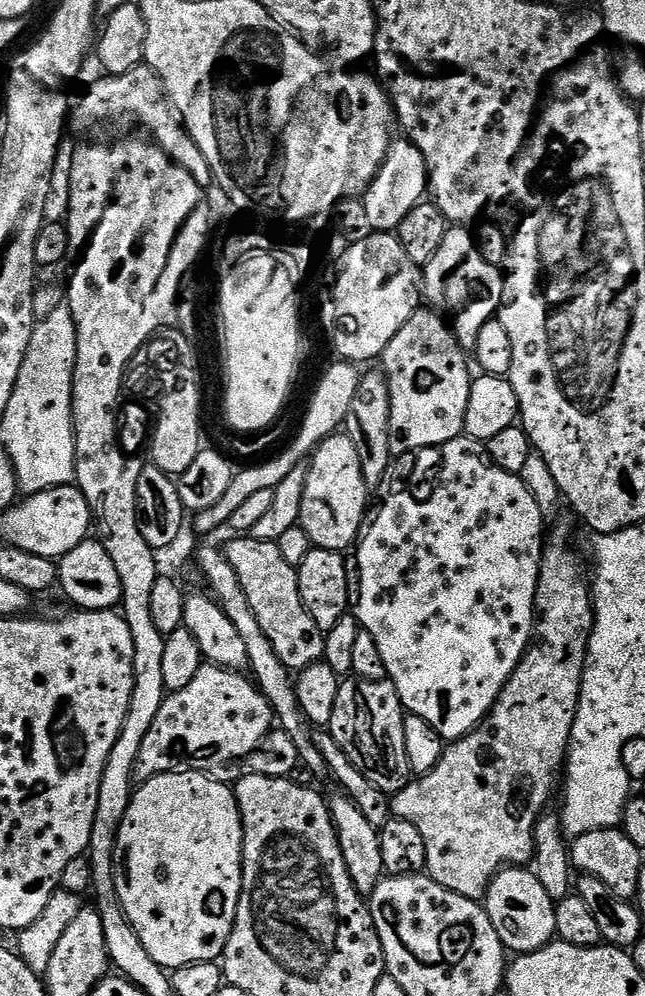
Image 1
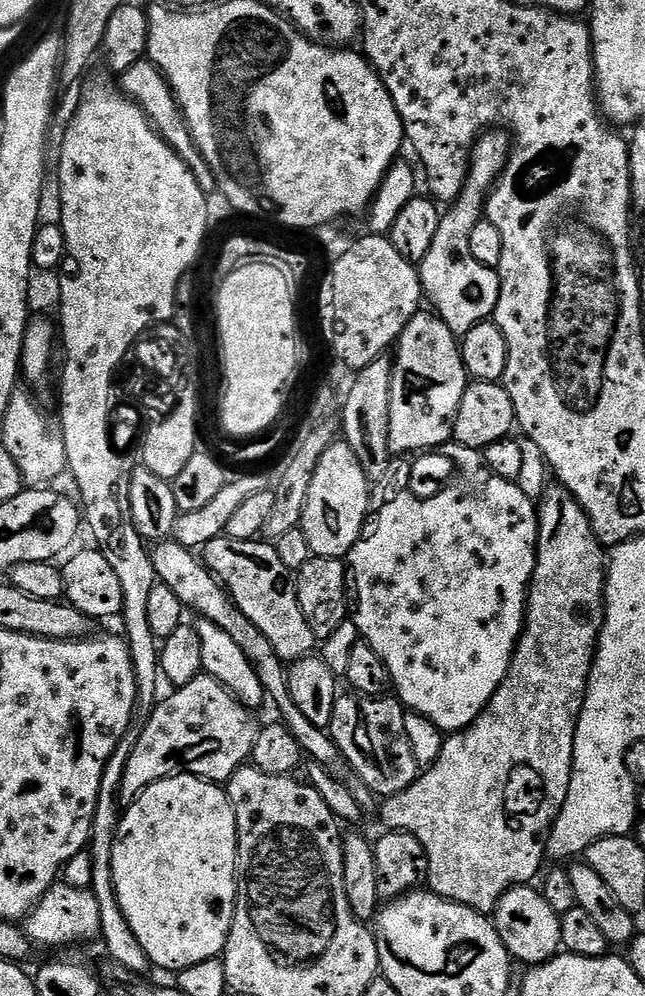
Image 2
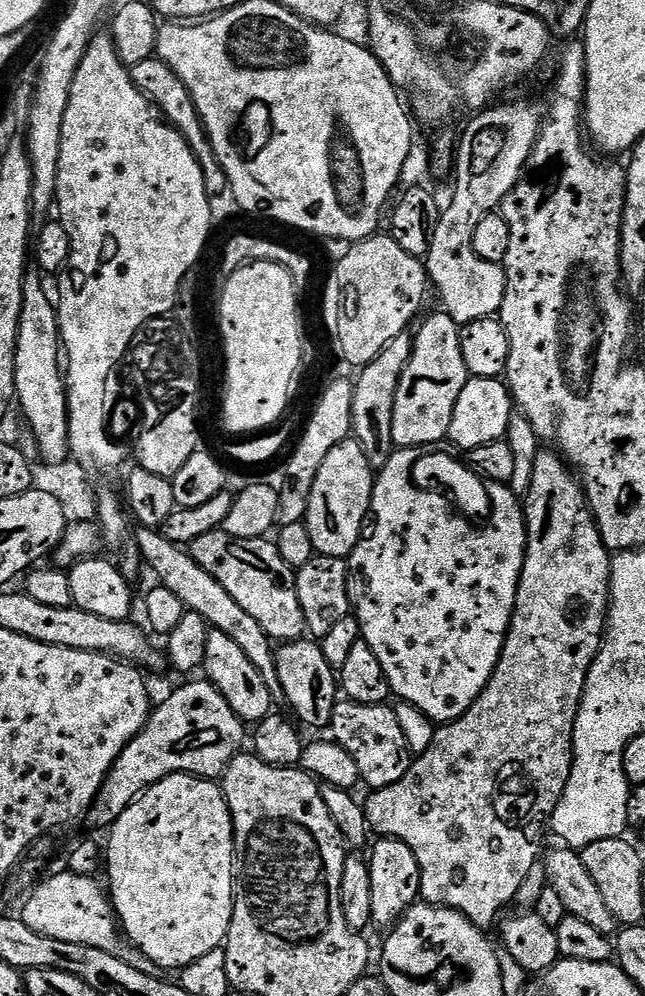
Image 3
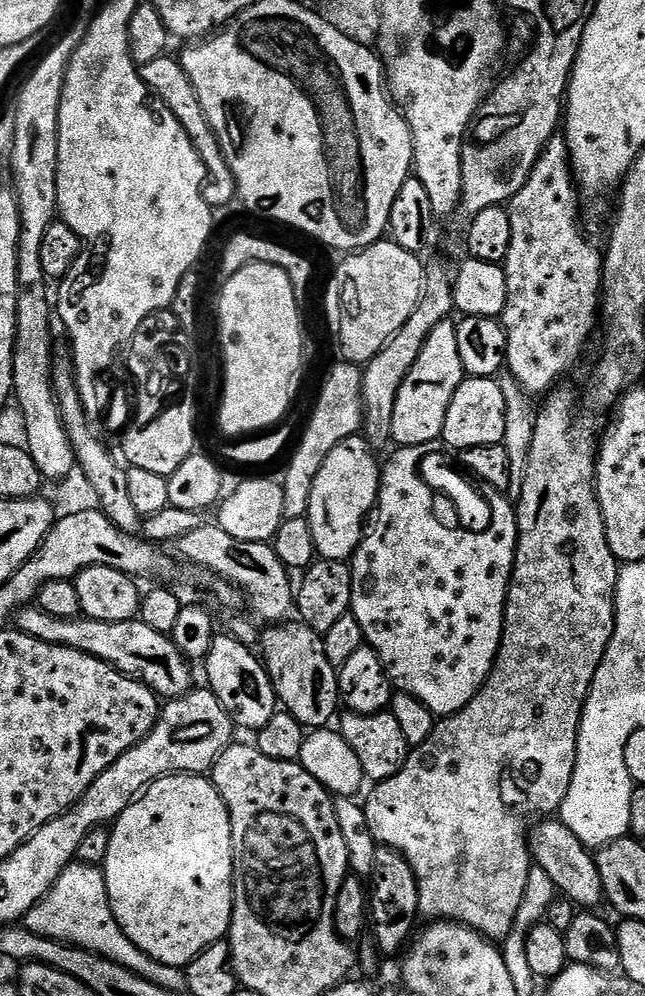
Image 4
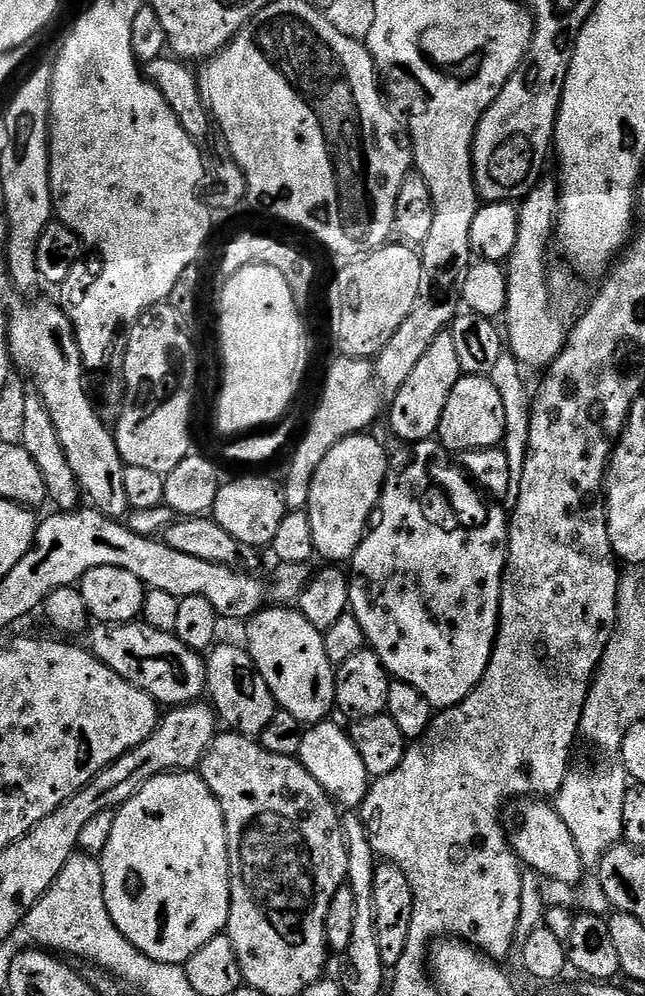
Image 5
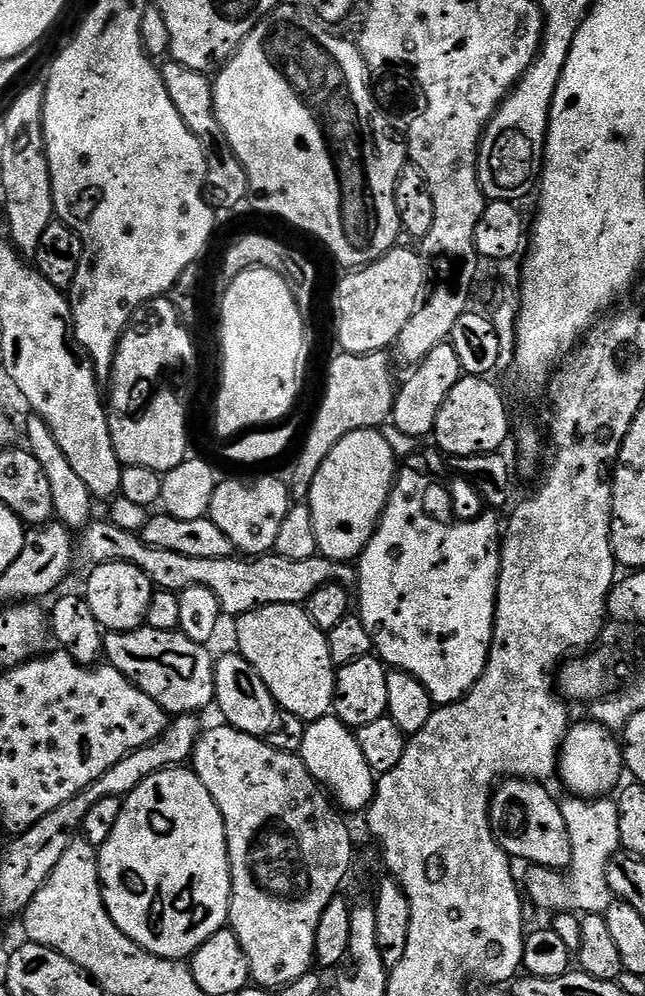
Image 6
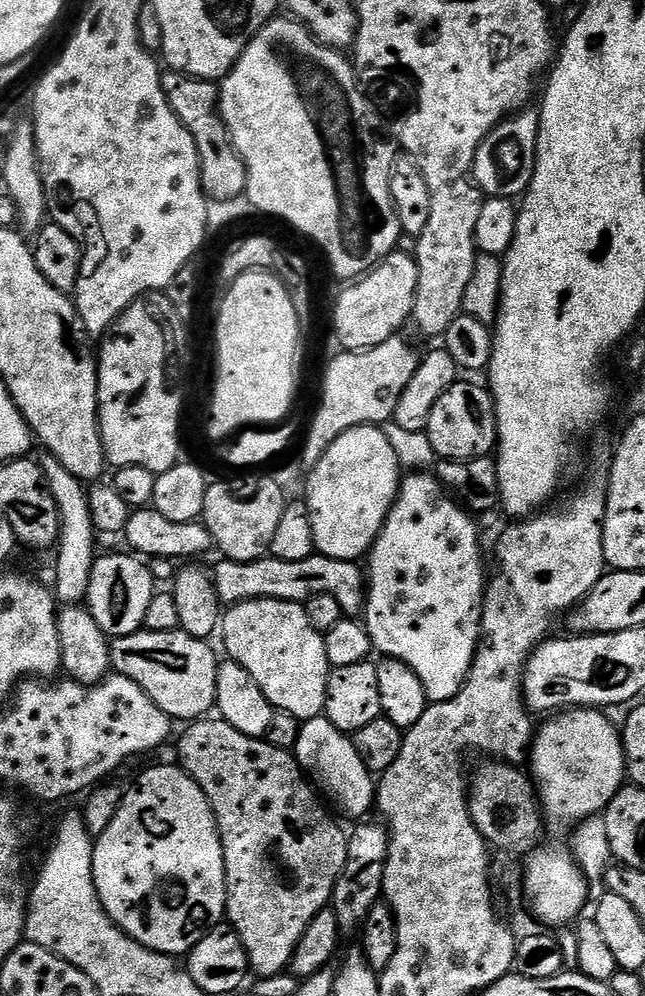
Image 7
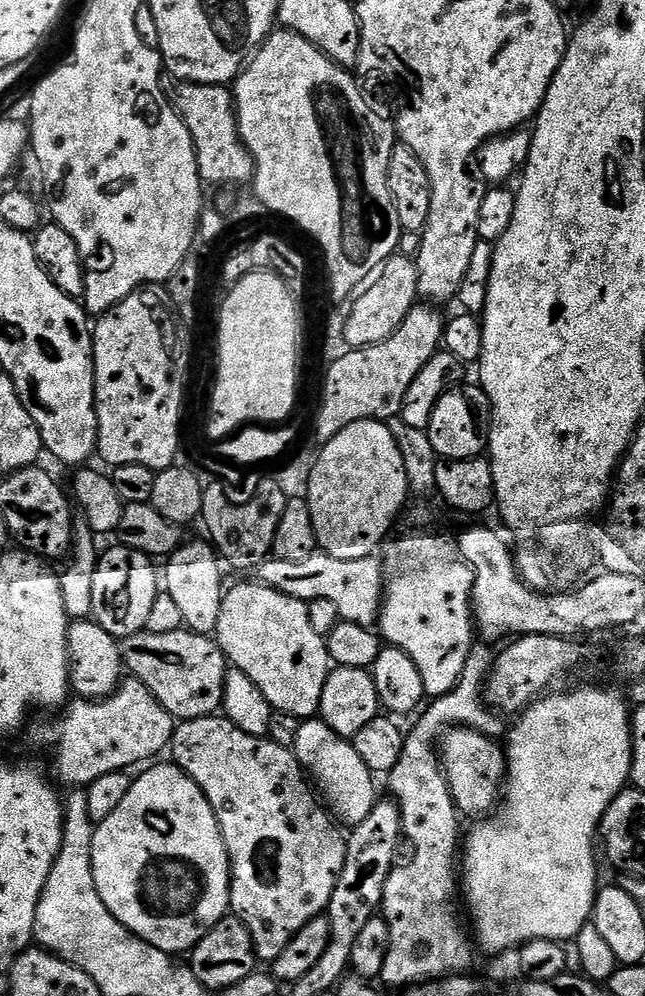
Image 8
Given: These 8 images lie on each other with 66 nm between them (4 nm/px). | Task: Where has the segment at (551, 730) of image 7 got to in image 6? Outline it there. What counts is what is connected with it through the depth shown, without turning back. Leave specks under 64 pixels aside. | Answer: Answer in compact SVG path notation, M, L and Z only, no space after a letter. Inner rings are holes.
M595 722L587 723L573 723L564 735L558 757L558 780L577 797L604 798L611 793L608 791L612 787L615 789L621 783L620 775L625 775L624 753L620 751L619 743L615 739L612 741L613 733L609 729Z

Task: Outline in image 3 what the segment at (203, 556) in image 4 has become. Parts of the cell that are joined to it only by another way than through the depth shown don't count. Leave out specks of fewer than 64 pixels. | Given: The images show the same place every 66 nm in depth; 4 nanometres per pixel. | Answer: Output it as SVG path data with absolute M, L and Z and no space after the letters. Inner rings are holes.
M217 530L194 538L190 555L238 602L238 606L258 622L272 642L298 640L305 635L304 615L296 593L296 572L282 562L282 554L278 554L271 539L239 540Z

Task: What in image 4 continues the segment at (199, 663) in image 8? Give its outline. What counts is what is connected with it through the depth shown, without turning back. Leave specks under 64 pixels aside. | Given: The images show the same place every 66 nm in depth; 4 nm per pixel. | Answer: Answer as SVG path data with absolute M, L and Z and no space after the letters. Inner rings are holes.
M29 606L27 608L21 608L16 613L14 617L14 628L15 631L26 634L35 640L41 640L47 644L62 646L70 650L78 650L82 654L97 656L99 660L106 662L110 667L118 669L123 676L129 676L131 680L140 681L147 688L152 689L157 697L160 698L184 696L194 684L194 681L192 681L193 665L174 646L171 635L150 630L150 626L143 624L139 618L127 620L126 622L98 622L97 620L89 620L87 618L63 620L62 618L54 618L50 614L46 614L38 606Z

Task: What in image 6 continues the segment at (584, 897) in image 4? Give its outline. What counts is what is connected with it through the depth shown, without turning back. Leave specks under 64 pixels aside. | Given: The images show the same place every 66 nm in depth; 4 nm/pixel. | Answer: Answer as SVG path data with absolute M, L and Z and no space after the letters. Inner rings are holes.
M505 778L499 781L492 793L492 800L488 804L488 821L492 827L496 845L513 861L524 860L525 865L541 864L542 867L564 870L572 862L569 834L558 800L555 800L544 788L547 787L543 783L527 778Z

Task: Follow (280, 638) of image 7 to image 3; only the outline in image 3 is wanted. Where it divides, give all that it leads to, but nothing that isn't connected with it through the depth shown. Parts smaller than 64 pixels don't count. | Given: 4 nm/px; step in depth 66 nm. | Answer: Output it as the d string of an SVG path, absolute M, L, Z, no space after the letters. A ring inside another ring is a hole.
M308 638L281 643L275 649L275 658L284 700L296 711L295 719L301 725L304 723L312 728L327 729L331 725L332 711L338 702L338 676L326 662L319 643Z

